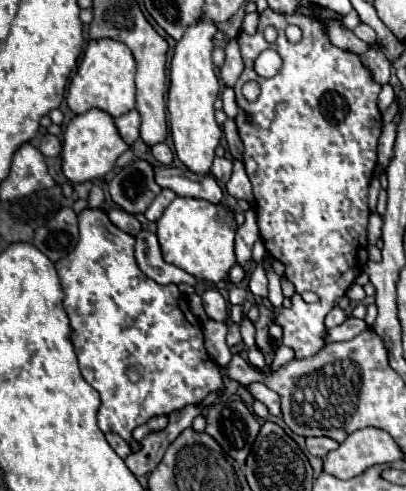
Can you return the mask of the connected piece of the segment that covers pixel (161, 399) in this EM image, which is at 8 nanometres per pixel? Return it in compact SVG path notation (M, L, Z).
M86 208L86 210L82 210L78 214L78 228L80 228L80 242L78 242L78 246L74 248L74 252L70 252L70 256L64 256L62 260L56 262L56 270L58 270L60 282L62 282L62 290L64 290L64 310L66 310L68 318L70 318L70 326L72 326L72 344L74 344L74 350L76 350L76 356L78 356L84 380L100 394L100 400L102 400L102 406L98 410L98 428L104 434L106 432L116 432L118 436L122 436L130 444L132 452L138 452L138 448L142 448L142 444L132 438L132 432L134 432L136 426L148 422L156 414L176 412L178 408L186 408L190 404L198 404L200 400L204 400L212 392L224 394L226 392L224 380L222 380L222 374L220 374L220 368L216 366L216 362L206 354L202 326L200 326L198 318L190 312L186 296L180 294L180 290L174 284L160 286L160 284L156 284L154 280L150 280L148 276L144 276L140 272L140 268L138 268L138 264L134 260L134 236L130 236L124 230L120 230L118 226L114 226L110 222L108 214L104 210L100 210L100 208Z

